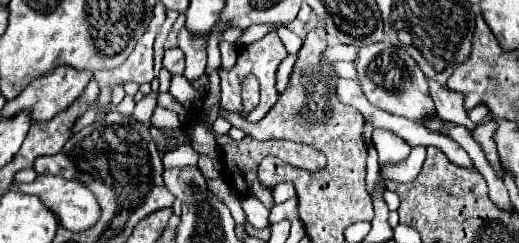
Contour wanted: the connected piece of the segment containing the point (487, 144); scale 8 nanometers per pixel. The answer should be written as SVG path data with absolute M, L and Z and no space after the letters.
M485 121L485 123L479 123L473 131L471 131L471 137L481 145L489 165L495 169L497 177L503 179L503 171L501 171L501 165L497 161L497 151L493 149L493 121Z

